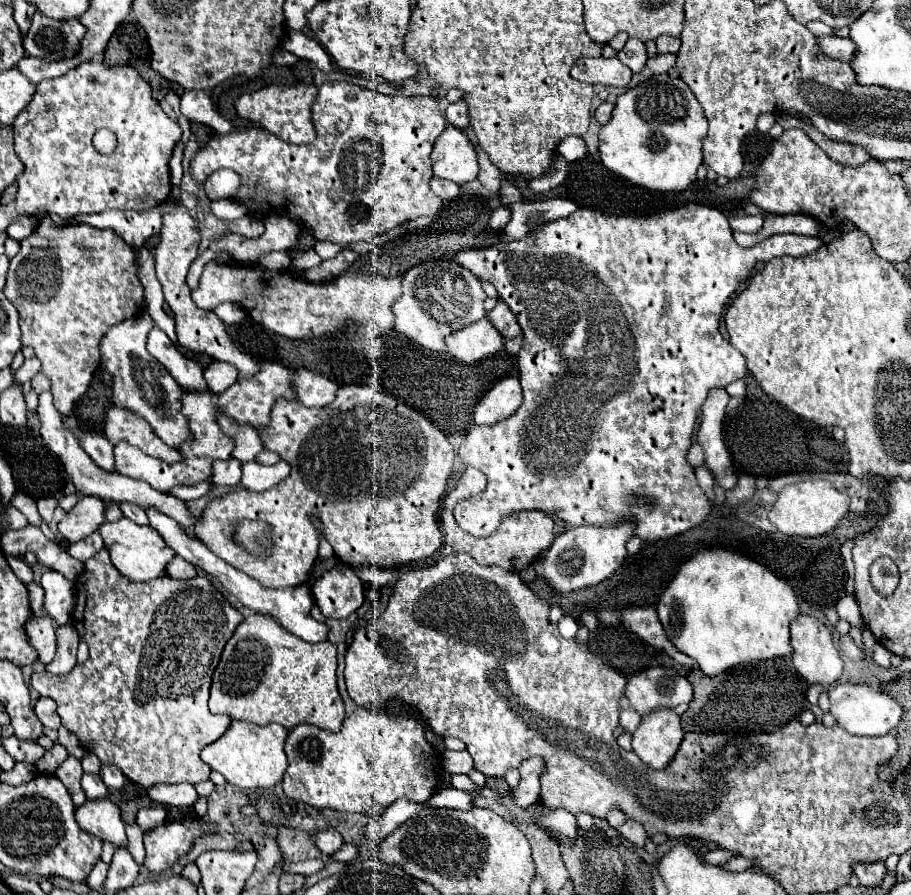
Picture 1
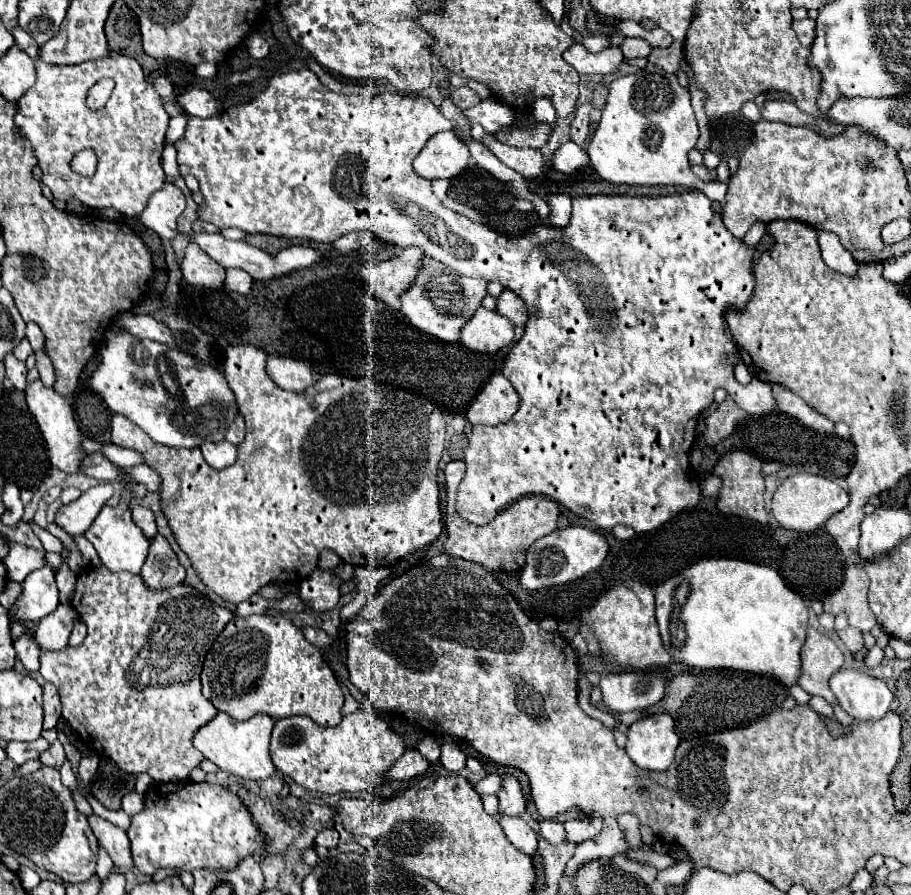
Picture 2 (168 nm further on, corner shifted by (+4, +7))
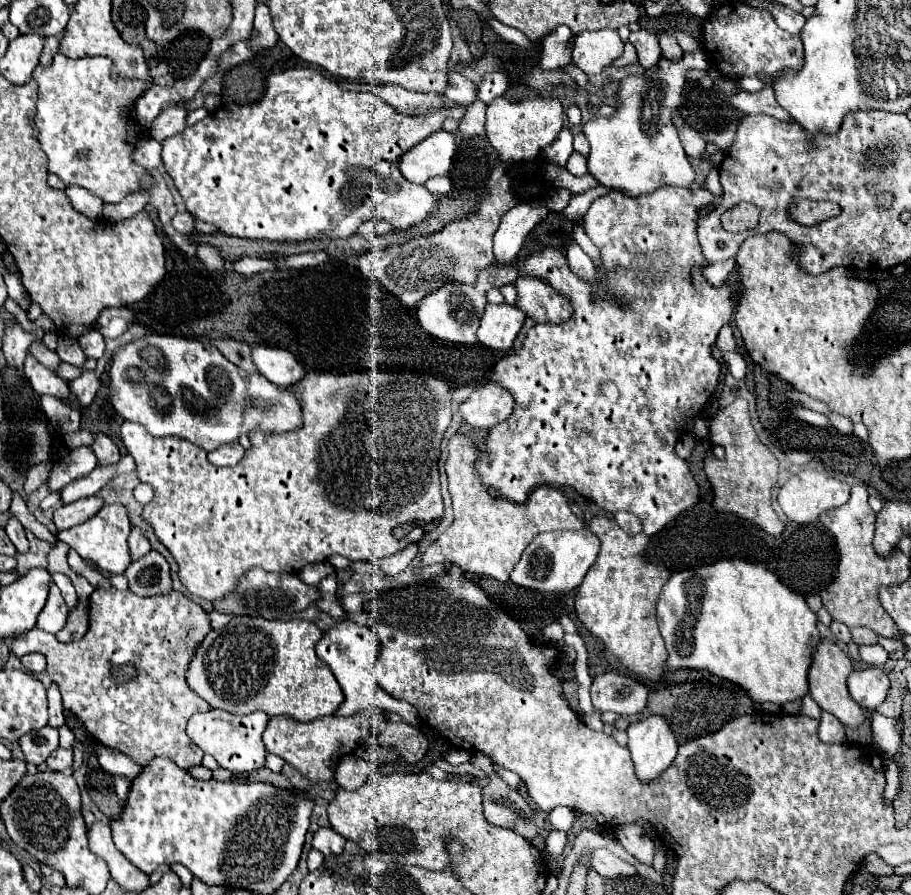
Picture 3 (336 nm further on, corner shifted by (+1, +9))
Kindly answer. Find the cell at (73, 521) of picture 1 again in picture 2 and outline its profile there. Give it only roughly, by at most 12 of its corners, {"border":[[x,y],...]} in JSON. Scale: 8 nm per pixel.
{"border":[[110,483],[96,485],[62,505],[54,523],[82,535],[112,497]]}

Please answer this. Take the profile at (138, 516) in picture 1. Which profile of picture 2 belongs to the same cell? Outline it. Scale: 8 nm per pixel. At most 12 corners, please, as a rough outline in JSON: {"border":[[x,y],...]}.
{"border":[[132,507],[132,521],[148,539],[156,535],[156,523],[150,509]]}

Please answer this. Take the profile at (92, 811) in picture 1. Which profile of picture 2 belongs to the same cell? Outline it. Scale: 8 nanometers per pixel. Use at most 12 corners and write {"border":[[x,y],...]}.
{"border":[[88,817],[100,847],[126,875],[134,865],[126,833],[120,827]]}

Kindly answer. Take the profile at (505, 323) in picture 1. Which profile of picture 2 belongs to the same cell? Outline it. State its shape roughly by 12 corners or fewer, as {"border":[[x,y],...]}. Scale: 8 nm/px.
{"border":[[504,289],[498,313],[514,325],[528,321],[530,309],[516,293]]}

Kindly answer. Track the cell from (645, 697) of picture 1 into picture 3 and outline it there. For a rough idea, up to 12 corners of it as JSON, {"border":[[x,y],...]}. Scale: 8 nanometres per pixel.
{"border":[[623,673],[593,679],[599,711],[641,713],[649,689]]}

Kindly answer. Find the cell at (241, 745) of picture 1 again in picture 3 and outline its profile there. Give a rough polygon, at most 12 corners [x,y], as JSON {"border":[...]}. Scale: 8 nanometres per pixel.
{"border":[[193,715],[187,735],[231,773],[265,767],[269,717]]}

